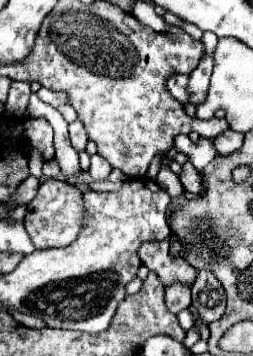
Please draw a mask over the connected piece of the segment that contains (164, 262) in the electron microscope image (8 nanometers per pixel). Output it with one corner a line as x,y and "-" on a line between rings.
169,237
163,241
147,241
139,247
139,259
141,263
155,271
165,287
173,283
183,283
187,287
193,285
197,271
183,259
173,257
169,253

